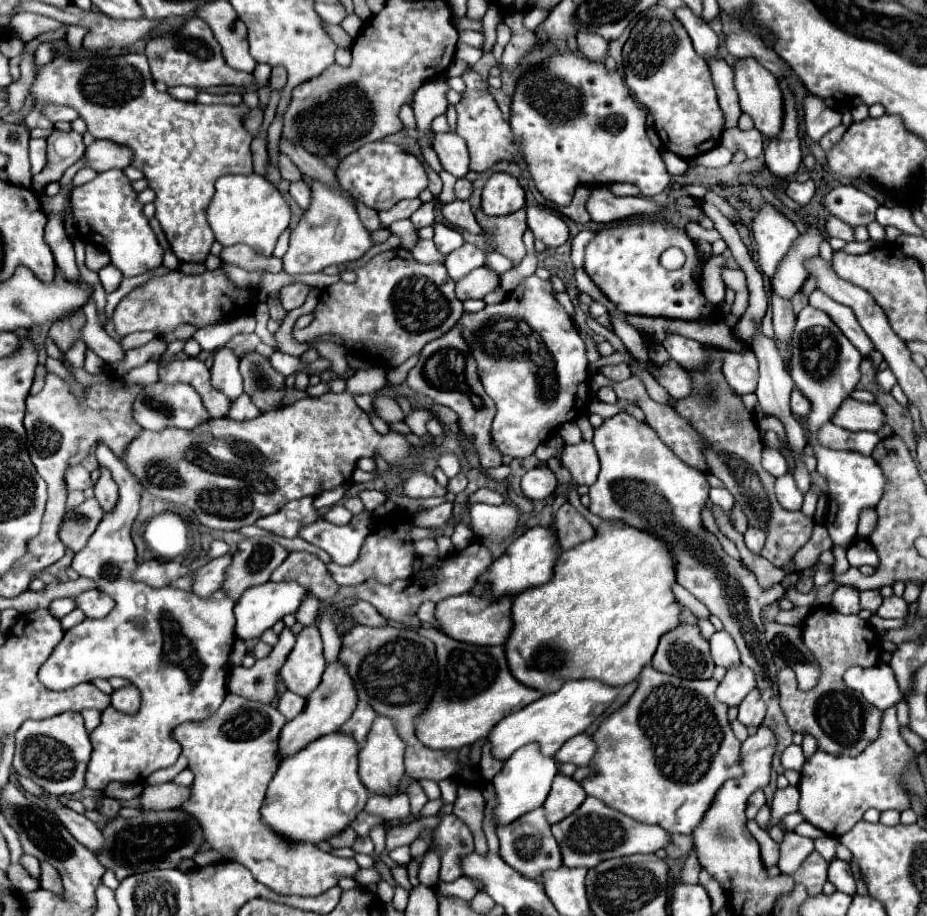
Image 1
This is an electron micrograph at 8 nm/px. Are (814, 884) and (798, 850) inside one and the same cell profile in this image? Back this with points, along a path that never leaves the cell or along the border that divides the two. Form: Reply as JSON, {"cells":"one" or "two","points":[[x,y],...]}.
{"cells":"two","points":[[792,875],[803,865],[803,862],[809,857],[809,854],[815,851]]}

